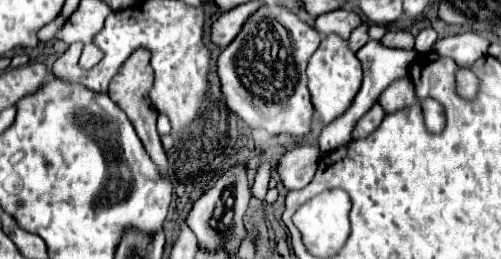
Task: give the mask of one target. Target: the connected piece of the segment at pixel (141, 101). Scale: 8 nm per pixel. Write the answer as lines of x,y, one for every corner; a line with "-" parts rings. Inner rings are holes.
137,51
135,55
131,55
131,59
127,59
127,63
123,63
119,73
111,81
109,97
129,117
129,121
133,123
133,127
135,127
135,131
137,131
137,135
139,135
139,139
141,139
141,143
143,143
143,147
147,151
147,155
155,163
159,175
169,179
169,173
167,173
167,155
163,151
159,133
155,129
157,111
151,107
151,103
147,103
147,91
151,89
151,83
153,83
153,71
151,71
151,65
149,65
149,55
147,55
147,51

